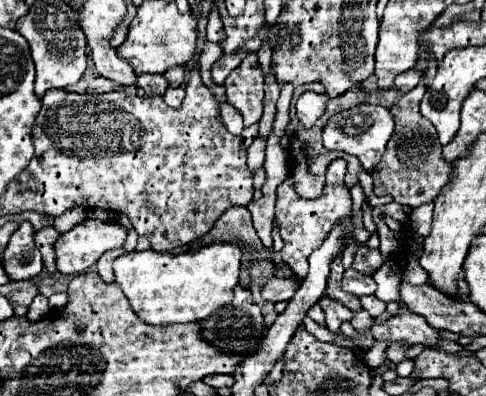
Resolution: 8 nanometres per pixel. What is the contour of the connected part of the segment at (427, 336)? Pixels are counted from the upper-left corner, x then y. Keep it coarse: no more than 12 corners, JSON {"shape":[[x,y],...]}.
{"shape":[[400,312],[372,326],[374,340],[436,346],[424,316]]}

